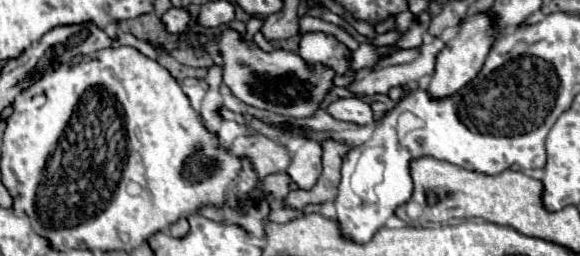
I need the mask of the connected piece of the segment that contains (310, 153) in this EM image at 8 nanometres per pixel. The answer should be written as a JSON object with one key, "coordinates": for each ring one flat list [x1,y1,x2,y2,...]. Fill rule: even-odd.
{"coordinates":[[309,138,295,154,291,160,291,166,287,168,287,174,293,178,293,182,303,188,309,190,315,186,317,178,321,176,321,140]]}

